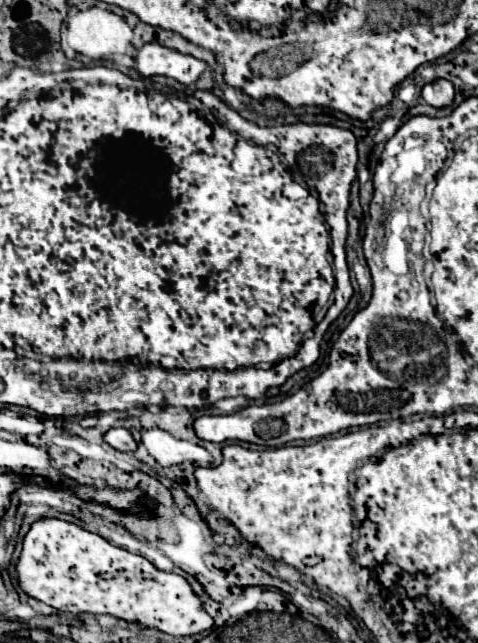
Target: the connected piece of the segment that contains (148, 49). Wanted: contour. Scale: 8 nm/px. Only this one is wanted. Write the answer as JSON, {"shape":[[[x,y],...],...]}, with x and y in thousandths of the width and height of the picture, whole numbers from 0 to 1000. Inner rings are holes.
{"shape":[[[324,65],[303,68],[282,87],[282,109],[299,121],[354,118],[387,134],[404,131],[425,115],[429,106],[433,106],[429,96],[421,96],[404,87],[387,87],[366,78],[341,75]]]}

